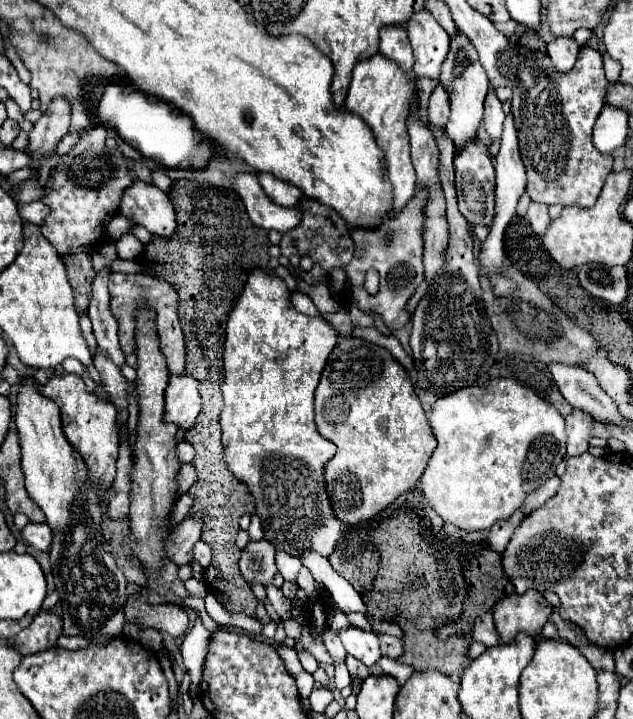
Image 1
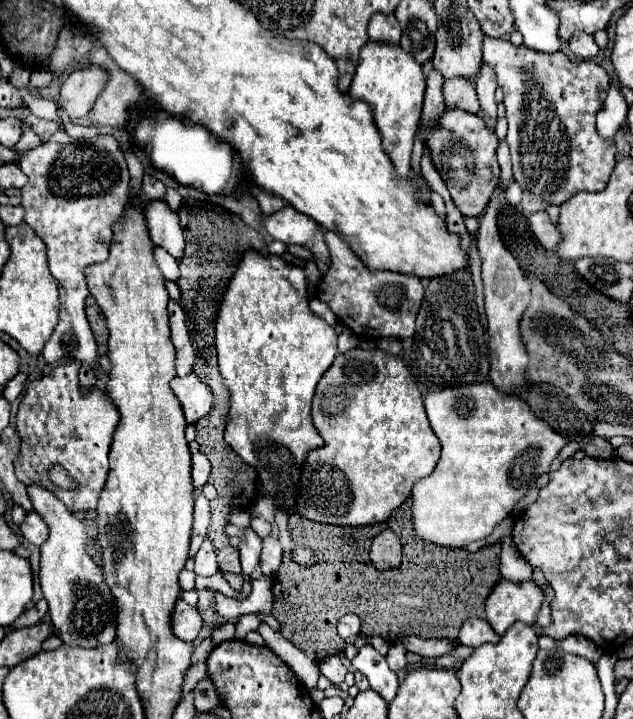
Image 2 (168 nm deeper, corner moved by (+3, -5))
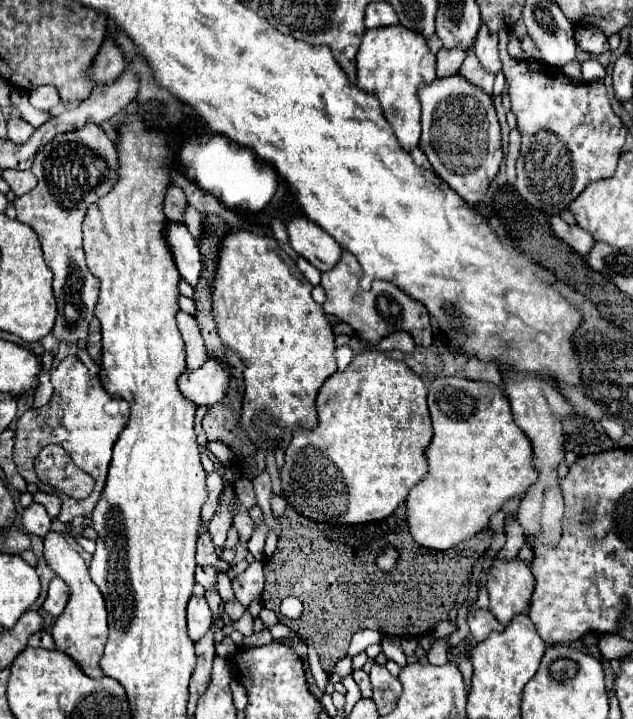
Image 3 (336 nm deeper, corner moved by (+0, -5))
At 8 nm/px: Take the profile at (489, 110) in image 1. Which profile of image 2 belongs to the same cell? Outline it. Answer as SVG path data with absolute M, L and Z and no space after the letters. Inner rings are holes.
M482 65L480 75L476 77L476 93L478 93L478 101L480 101L480 109L490 117L490 119L498 119L496 113L496 101L494 101L494 91L496 91L498 83L496 83L496 75L492 75L492 69L488 65Z

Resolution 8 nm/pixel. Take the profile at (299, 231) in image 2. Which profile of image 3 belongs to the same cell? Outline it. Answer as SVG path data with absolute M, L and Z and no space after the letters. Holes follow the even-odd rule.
M295 217L287 223L287 231L291 247L319 271L329 271L339 263L343 249L317 223L311 223L305 217Z

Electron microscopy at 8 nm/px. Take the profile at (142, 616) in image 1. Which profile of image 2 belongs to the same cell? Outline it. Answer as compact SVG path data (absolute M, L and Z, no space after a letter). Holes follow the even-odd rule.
M178 599L176 607L170 615L170 627L178 639L192 641L202 627L202 617L198 615L196 607L190 607L182 599Z

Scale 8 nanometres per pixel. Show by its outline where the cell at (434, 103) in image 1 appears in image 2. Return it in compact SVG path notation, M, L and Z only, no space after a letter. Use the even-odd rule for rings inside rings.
M464 79L446 81L442 97L444 97L446 109L462 109L468 113L478 113L478 109L480 109L474 83L464 83Z

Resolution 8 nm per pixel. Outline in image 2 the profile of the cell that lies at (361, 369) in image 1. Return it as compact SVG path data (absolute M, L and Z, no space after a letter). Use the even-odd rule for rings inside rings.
M356 347L336 355L330 369L318 381L312 401L312 421L324 439L324 447L312 451L304 463L300 515L316 523L358 527L388 519L410 497L412 485L434 471L440 457L440 441L428 423L422 395L410 371L400 357L392 357L380 349Z

